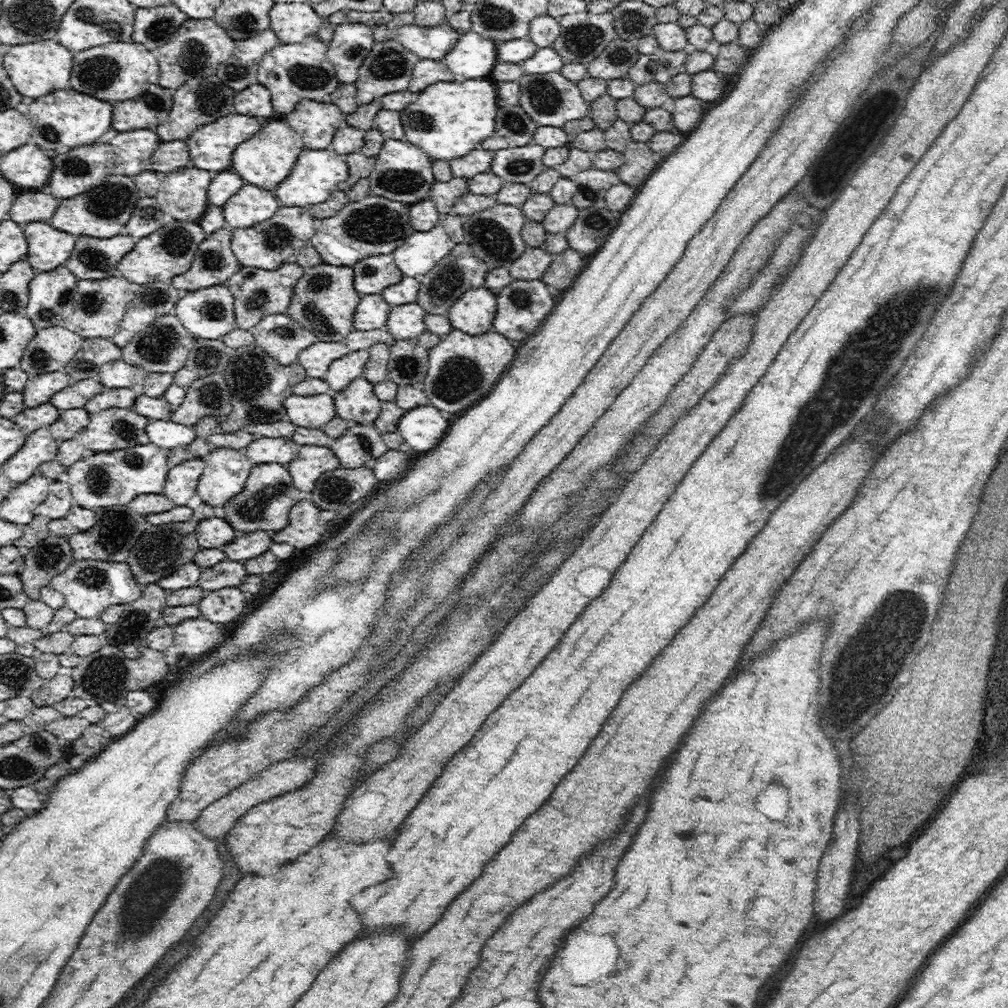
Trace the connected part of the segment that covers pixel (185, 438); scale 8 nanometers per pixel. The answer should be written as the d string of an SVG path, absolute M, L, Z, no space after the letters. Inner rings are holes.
M153 419L147 424L146 432L150 441L164 448L187 446L195 438L193 427L176 424L170 419Z

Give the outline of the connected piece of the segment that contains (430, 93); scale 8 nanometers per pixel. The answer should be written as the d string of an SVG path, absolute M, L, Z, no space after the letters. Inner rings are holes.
M493 80L440 81L427 86L401 112L405 139L419 146L433 159L451 161L466 156L480 142L492 136L498 110Z

